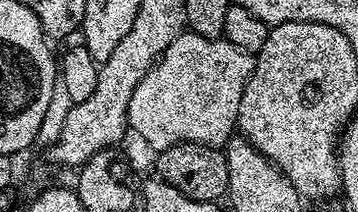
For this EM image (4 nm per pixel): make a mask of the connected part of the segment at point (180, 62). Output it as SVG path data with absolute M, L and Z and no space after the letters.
M192 31L180 33L175 43L171 43L171 47L167 47L165 54L151 67L151 71L143 75L143 83L135 87L135 95L131 95L129 104L129 129L137 132L153 151L183 143L218 147L228 145L237 129L239 103L253 74L254 60L254 54L244 53L224 39L212 41Z

